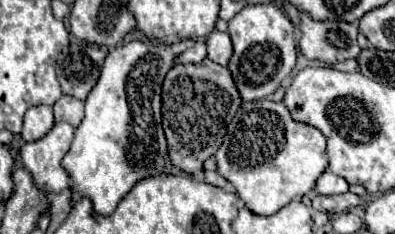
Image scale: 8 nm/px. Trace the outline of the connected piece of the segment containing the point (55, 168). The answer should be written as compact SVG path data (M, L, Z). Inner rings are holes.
M56 123L48 135L34 143L24 143L20 157L24 167L32 173L36 185L48 193L60 193L70 187L68 171L62 167L62 157L68 153L74 137L70 123Z

